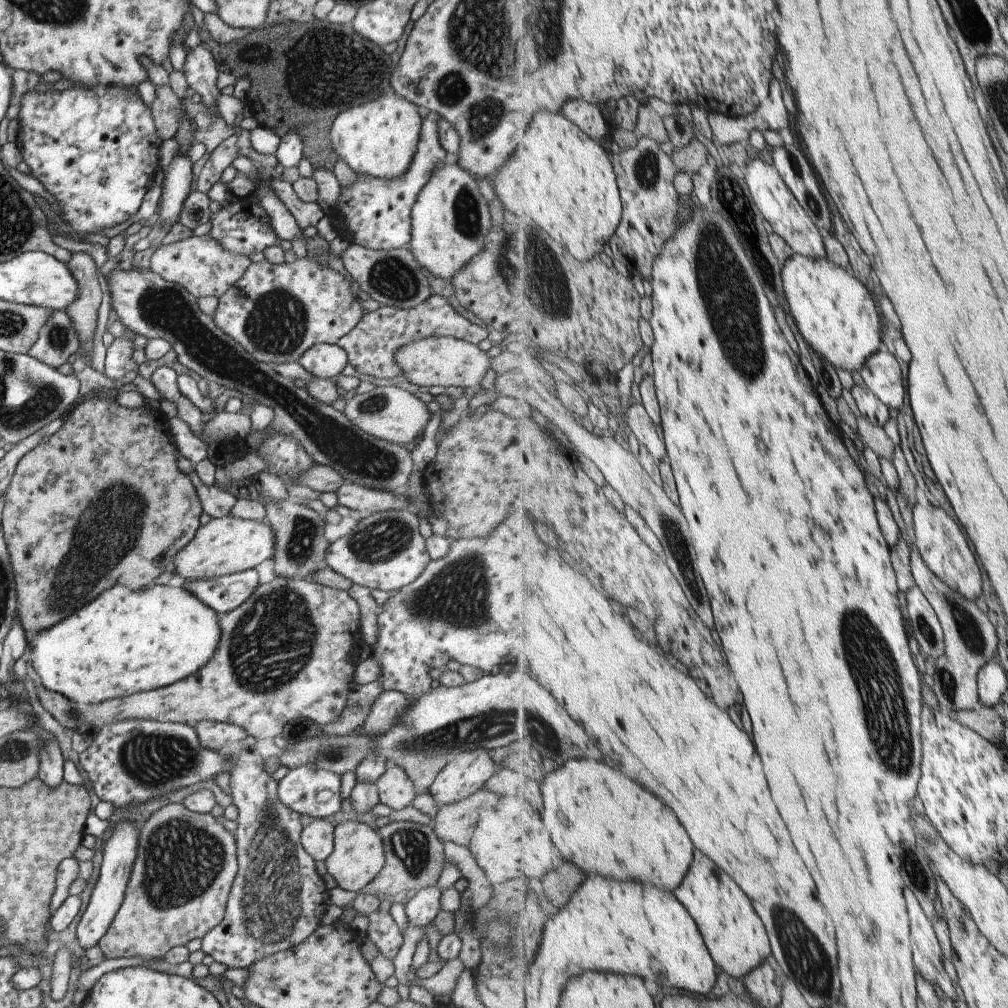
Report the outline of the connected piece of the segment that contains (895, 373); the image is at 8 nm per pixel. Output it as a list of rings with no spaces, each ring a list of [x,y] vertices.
[[[876,352],[860,370],[866,386],[889,408],[899,410],[905,404],[907,388],[899,360],[891,352]]]

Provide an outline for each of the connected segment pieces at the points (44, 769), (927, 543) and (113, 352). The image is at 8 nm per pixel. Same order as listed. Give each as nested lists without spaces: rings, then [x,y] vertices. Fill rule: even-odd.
[[[35,723],[30,727],[27,727],[26,730],[21,731],[29,731],[36,735],[38,740],[40,741],[40,745],[37,749],[37,760],[38,760],[38,771],[36,776],[39,777],[39,780],[43,784],[46,784],[48,787],[56,787],[61,781],[62,778],[62,762],[64,761],[61,757],[61,751],[59,751],[59,745],[57,745],[57,740],[53,734],[49,733],[49,731],[43,729],[41,725]]]
[[[917,503],[914,508],[912,534],[915,535],[916,547],[927,566],[947,586],[972,601],[977,600],[983,594],[983,570],[969,546],[967,536],[963,534],[959,524],[943,508],[935,508],[933,504],[923,506],[923,504]]]
[[[125,327],[121,338],[113,339],[112,343],[106,348],[104,358],[104,375],[116,381],[121,379],[125,373],[133,368],[133,363],[129,359],[133,350],[131,350],[130,338],[133,335],[132,331]]]

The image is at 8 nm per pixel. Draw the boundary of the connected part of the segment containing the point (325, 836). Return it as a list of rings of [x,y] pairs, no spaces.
[[[313,819],[300,832],[303,850],[315,861],[325,860],[333,848],[333,824]]]

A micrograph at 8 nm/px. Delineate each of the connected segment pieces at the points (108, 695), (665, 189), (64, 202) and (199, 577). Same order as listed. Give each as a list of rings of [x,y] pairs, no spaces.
[[[116,584],[70,617],[38,633],[20,658],[27,663],[29,673],[41,686],[74,703],[92,705],[182,681],[213,656],[219,639],[220,628],[215,611],[199,602],[183,586],[153,586],[139,592]]]
[[[639,137],[636,146],[620,151],[613,159],[614,171],[624,201],[624,215],[611,244],[629,244],[627,250],[631,260],[641,262],[635,270],[641,272],[644,278],[652,278],[656,258],[664,251],[679,228],[681,198],[675,186],[679,170],[672,156],[667,156],[659,143],[651,137]]]
[[[55,85],[49,88],[35,86],[34,89],[22,94],[16,121],[19,127],[15,145],[20,152],[22,161],[25,162],[27,168],[29,168],[30,174],[53,196],[55,204],[59,207],[58,216],[67,222],[69,230],[73,230],[73,232],[77,232],[77,234],[101,235],[103,230],[113,228],[113,226],[117,226],[117,224],[123,224],[125,220],[129,220],[129,218],[137,212],[137,208],[139,208],[139,204],[141,204],[141,198],[143,198],[143,194],[145,194],[147,188],[152,186],[152,177],[158,170],[157,161],[159,160],[159,146],[161,146],[162,140],[156,135],[150,110],[143,101],[141,101],[135,88],[110,87],[109,85],[93,85],[90,87],[69,87],[66,85],[61,87]]]
[[[237,517],[210,519],[206,524],[199,525],[194,532],[193,538],[173,555],[173,566],[169,570],[172,569],[173,574],[181,576],[183,581],[204,581],[221,575],[230,575],[231,573],[253,569],[258,562],[271,559],[274,544],[274,531],[267,524],[266,519],[263,521],[251,521]]]

